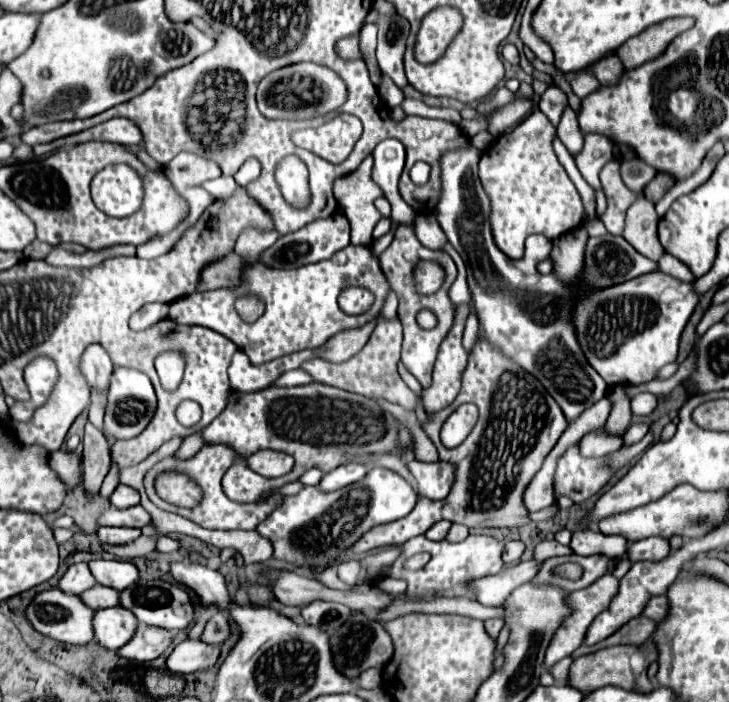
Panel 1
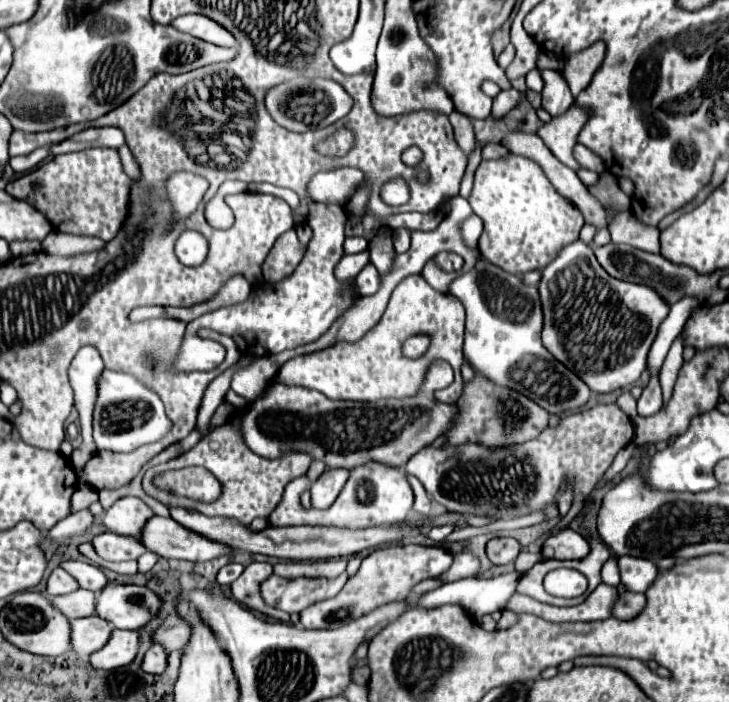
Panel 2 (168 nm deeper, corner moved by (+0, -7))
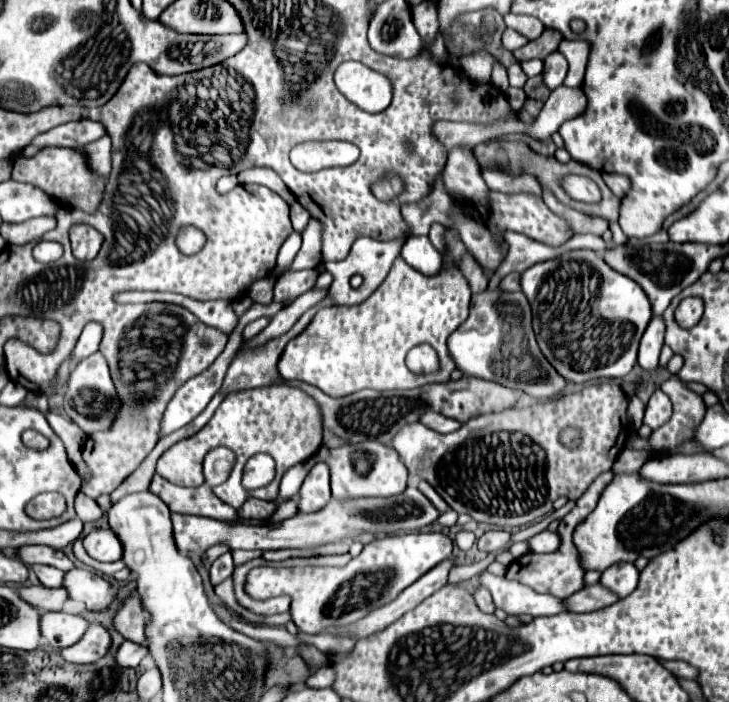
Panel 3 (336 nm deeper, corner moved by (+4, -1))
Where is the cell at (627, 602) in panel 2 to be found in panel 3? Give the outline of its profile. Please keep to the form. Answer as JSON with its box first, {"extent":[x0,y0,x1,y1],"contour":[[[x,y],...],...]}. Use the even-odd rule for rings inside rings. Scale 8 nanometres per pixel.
{"extent":[565,585,619,613],"contour":[[[587,585],[581,591],[577,591],[573,597],[565,599],[567,609],[569,611],[575,611],[575,613],[599,611],[603,607],[613,605],[615,601],[619,601],[619,597],[613,595],[613,591],[605,589],[603,585]]]}

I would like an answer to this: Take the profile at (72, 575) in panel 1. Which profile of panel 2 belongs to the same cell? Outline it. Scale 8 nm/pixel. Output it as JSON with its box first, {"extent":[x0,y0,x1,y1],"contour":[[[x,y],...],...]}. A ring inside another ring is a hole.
{"extent":[47,567,79,597],"contour":[[[57,567],[57,569],[51,571],[51,575],[49,575],[49,579],[47,579],[47,595],[49,595],[49,597],[73,593],[73,591],[77,591],[77,589],[79,589],[77,581],[75,581],[67,571],[63,571],[61,567]]]}

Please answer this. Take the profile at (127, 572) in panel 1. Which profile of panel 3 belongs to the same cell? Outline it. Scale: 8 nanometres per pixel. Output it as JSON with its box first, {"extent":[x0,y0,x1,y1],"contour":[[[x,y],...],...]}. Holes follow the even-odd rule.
{"extent":[19,545,75,571],"contour":[[[25,545],[19,549],[19,555],[25,563],[45,563],[45,565],[51,565],[51,567],[57,567],[61,571],[69,571],[69,569],[75,569],[75,563],[71,559],[65,557],[63,551],[57,551],[57,549],[51,549],[47,545]]]}

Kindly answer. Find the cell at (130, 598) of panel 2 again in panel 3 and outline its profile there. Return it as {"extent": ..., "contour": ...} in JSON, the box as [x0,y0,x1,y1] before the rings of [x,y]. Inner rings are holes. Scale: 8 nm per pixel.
{"extent":[63,569,115,611],"contour":[[[73,569],[65,573],[63,587],[69,591],[69,597],[83,601],[91,611],[103,611],[115,601],[115,587],[105,581],[101,575],[87,569]]]}

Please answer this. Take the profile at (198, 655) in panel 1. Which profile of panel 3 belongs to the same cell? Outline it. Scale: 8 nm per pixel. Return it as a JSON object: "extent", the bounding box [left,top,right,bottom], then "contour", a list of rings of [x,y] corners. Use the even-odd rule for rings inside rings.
{"extent":[115,641,149,667],"contour":[[[125,641],[119,647],[115,659],[123,667],[139,667],[139,663],[141,663],[141,659],[145,655],[149,655],[149,649],[145,645],[139,645],[139,643],[133,643],[133,641]]]}

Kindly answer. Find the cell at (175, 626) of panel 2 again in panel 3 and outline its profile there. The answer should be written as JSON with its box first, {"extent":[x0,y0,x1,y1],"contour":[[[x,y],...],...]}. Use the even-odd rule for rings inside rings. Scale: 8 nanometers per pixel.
{"extent":[115,595,149,645],"contour":[[[131,595],[119,609],[115,617],[115,629],[129,641],[147,645],[145,641],[145,629],[149,623],[149,613],[145,613],[141,599],[137,595]]]}

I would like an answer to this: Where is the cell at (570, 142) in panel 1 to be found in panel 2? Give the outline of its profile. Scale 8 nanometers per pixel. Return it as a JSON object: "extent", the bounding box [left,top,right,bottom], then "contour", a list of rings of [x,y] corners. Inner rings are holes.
{"extent":[543,69,575,115],"contour":[[[545,69],[543,73],[543,109],[547,109],[551,115],[561,115],[575,99],[569,91],[569,85],[565,77],[559,71]]]}

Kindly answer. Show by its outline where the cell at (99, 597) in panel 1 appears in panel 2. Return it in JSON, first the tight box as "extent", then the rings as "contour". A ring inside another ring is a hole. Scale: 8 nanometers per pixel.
{"extent":[49,589,95,619],"contour":[[[77,589],[77,591],[69,593],[69,595],[51,597],[49,601],[51,601],[53,607],[57,607],[67,619],[89,617],[89,615],[93,615],[95,593],[93,593],[93,591],[85,591],[85,589]]]}

